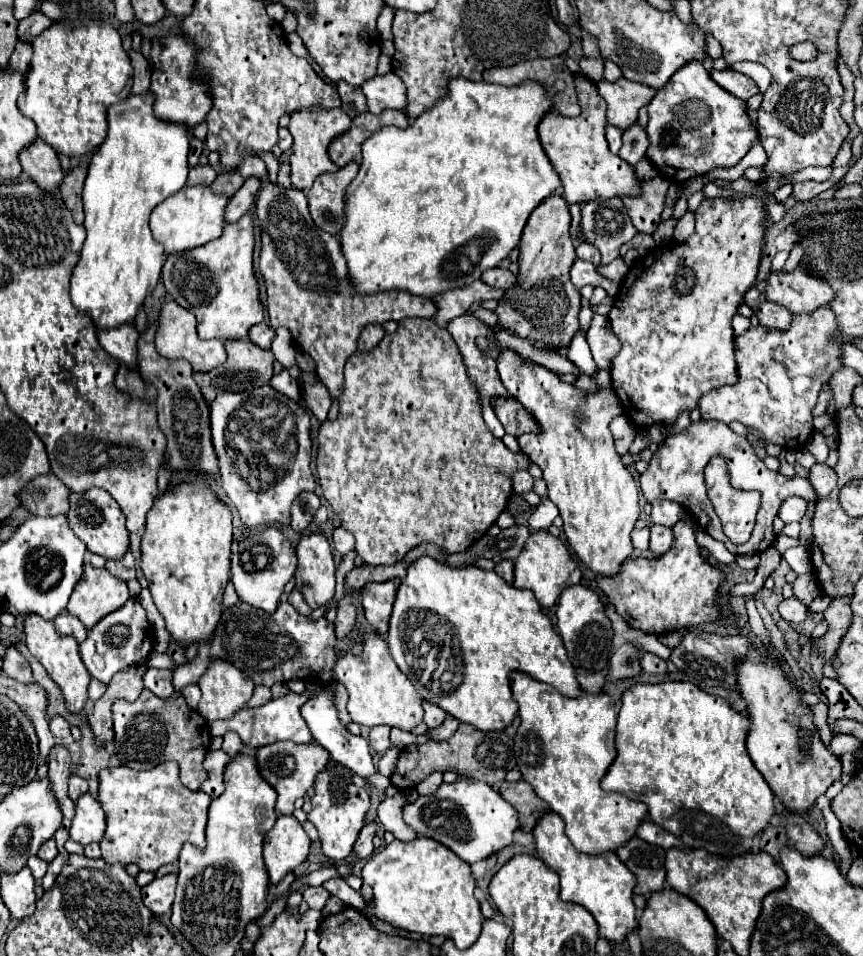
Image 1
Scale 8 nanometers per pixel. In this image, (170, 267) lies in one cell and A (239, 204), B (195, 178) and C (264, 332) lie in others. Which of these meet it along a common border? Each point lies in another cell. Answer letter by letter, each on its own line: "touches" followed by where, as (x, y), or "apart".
A: touches (239, 219)
B: apart
C: touches (252, 326)

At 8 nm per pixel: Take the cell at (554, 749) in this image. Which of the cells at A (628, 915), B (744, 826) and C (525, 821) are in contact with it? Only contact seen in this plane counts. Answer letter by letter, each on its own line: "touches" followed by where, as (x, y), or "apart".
A: touches (571, 841)
B: touches (608, 768)
C: touches (536, 792)

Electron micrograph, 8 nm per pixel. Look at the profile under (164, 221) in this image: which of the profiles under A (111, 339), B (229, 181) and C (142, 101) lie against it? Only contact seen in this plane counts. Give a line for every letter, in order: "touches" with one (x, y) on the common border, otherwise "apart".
A: apart
B: touches (217, 193)
C: touches (152, 212)

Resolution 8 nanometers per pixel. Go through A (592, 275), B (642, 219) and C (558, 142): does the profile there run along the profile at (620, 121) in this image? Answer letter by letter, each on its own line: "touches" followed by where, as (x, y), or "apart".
A: apart
B: apart
C: touches (604, 101)

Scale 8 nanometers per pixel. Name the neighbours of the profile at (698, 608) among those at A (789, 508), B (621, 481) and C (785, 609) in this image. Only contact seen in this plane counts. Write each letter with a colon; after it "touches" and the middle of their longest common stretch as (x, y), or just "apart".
A: apart
B: touches (616, 572)
C: apart

